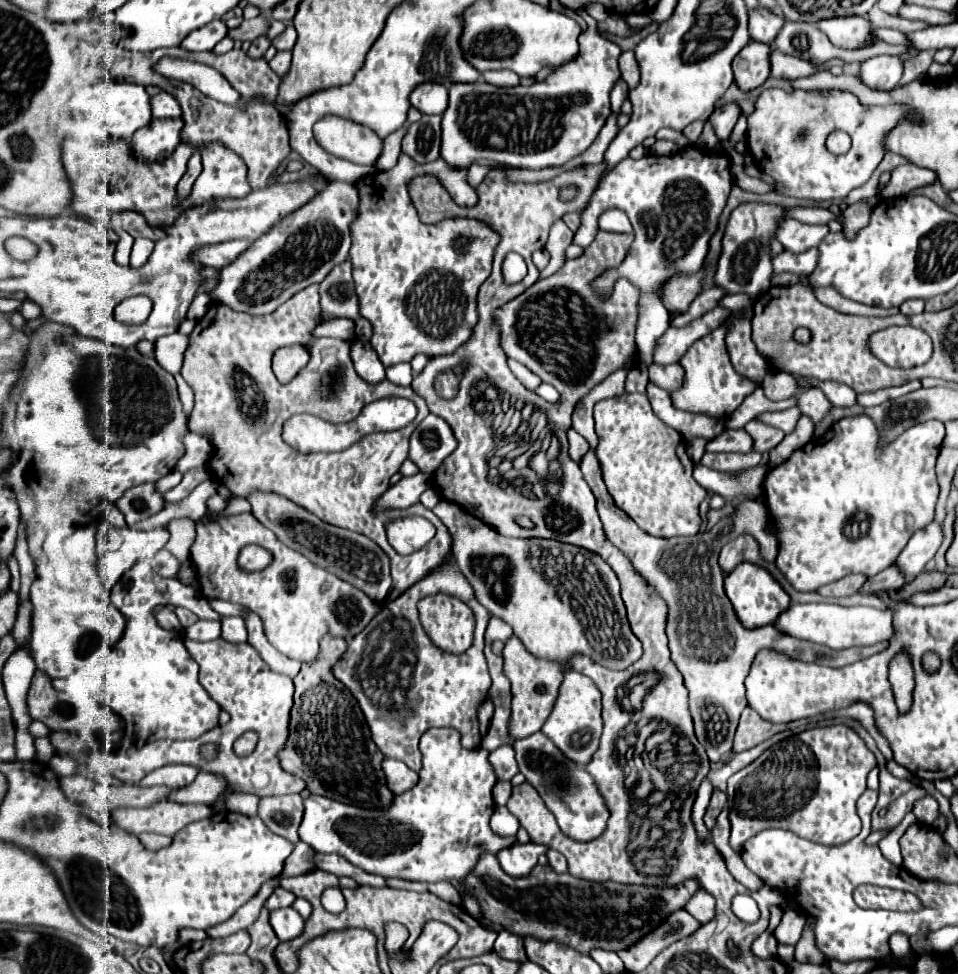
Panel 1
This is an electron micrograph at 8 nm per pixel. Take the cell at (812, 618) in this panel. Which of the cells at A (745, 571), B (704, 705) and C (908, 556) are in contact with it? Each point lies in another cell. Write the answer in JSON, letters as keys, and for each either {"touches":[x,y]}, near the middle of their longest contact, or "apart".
{"A":{"touches":[782,613]},"B":{"touches":[795,637]},"C":"apart"}

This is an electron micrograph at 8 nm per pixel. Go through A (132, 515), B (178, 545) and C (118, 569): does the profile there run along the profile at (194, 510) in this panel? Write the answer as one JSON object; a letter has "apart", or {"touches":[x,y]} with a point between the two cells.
{"A":{"touches":[151,516]},"B":{"touches":[176,518]},"C":{"touches":[151,528]}}

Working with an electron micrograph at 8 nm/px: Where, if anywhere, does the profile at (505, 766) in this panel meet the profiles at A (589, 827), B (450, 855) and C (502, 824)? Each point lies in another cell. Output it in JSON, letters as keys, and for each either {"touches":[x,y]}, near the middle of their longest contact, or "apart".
{"A":{"touches":[516,759]},"B":{"touches":[492,766]},"C":"apart"}

